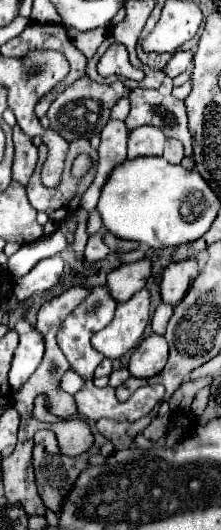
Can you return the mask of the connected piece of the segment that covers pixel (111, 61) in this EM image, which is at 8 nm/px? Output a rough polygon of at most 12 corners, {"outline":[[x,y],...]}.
{"outline":[[112,44],[98,60],[98,72],[142,80],[124,44]]}

